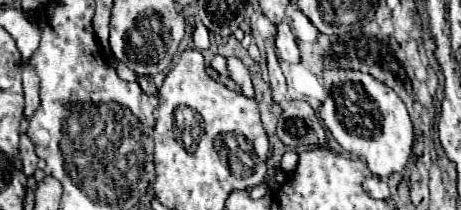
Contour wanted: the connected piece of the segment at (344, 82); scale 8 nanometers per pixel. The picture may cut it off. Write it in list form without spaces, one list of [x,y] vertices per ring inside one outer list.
[[[326,70],[324,82],[328,98],[320,108],[320,118],[336,142],[352,156],[366,160],[368,170],[380,178],[402,172],[412,154],[414,126],[400,96],[370,74],[354,70]]]

